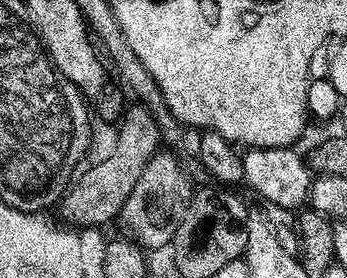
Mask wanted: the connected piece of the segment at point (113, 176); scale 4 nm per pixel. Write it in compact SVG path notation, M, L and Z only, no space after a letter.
M135 103L129 104L129 109L119 118L120 130L116 133L116 142L112 150L101 161L96 161L72 186L60 205L59 216L65 222L76 227L95 229L105 227L113 220L117 220L130 191L134 189L134 183L138 183L138 175L142 175L144 164L154 156L161 148L160 132L150 119L150 111Z

